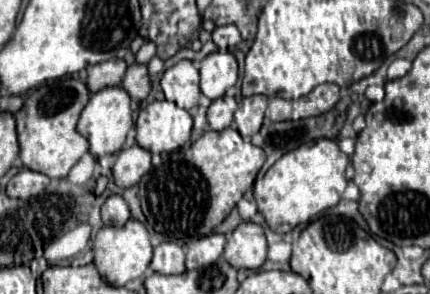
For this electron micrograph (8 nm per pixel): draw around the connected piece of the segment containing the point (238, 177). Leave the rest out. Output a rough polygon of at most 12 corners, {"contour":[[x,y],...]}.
{"contour":[[206,131],[142,177],[148,225],[210,235],[254,185],[264,151]]}

